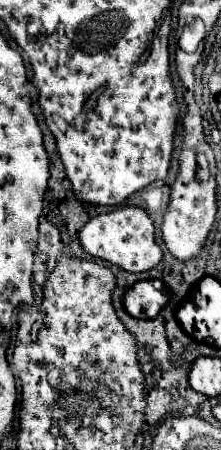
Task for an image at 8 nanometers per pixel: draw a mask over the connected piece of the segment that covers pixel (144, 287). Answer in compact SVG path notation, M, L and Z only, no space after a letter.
M159 279L137 281L125 291L123 307L135 319L153 319L167 303L169 293Z

